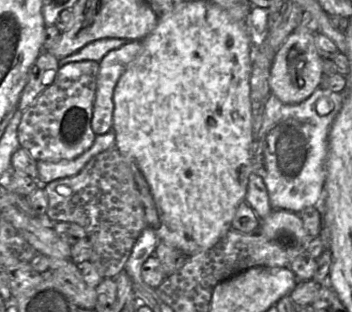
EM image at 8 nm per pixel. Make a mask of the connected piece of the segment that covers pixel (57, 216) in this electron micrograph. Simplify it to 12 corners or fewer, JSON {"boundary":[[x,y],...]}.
{"boundary":[[114,147],[44,189],[50,222],[82,226],[103,278],[147,228]]}

